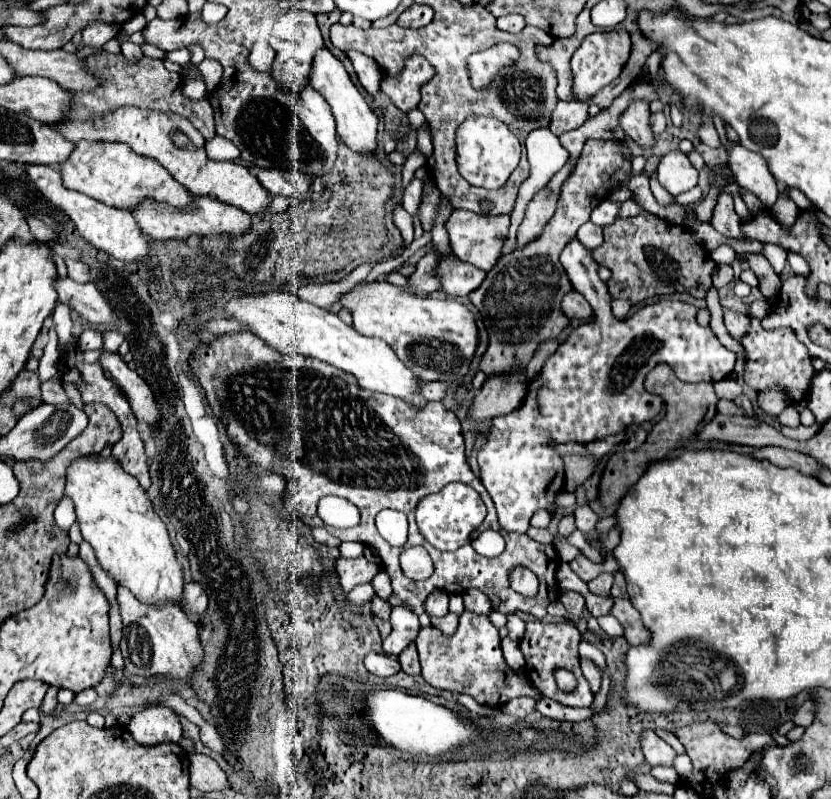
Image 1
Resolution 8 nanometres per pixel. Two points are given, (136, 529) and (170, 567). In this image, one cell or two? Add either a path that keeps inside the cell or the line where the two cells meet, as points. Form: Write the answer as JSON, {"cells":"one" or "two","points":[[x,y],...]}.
{"cells":"one","points":[[161,560]]}

